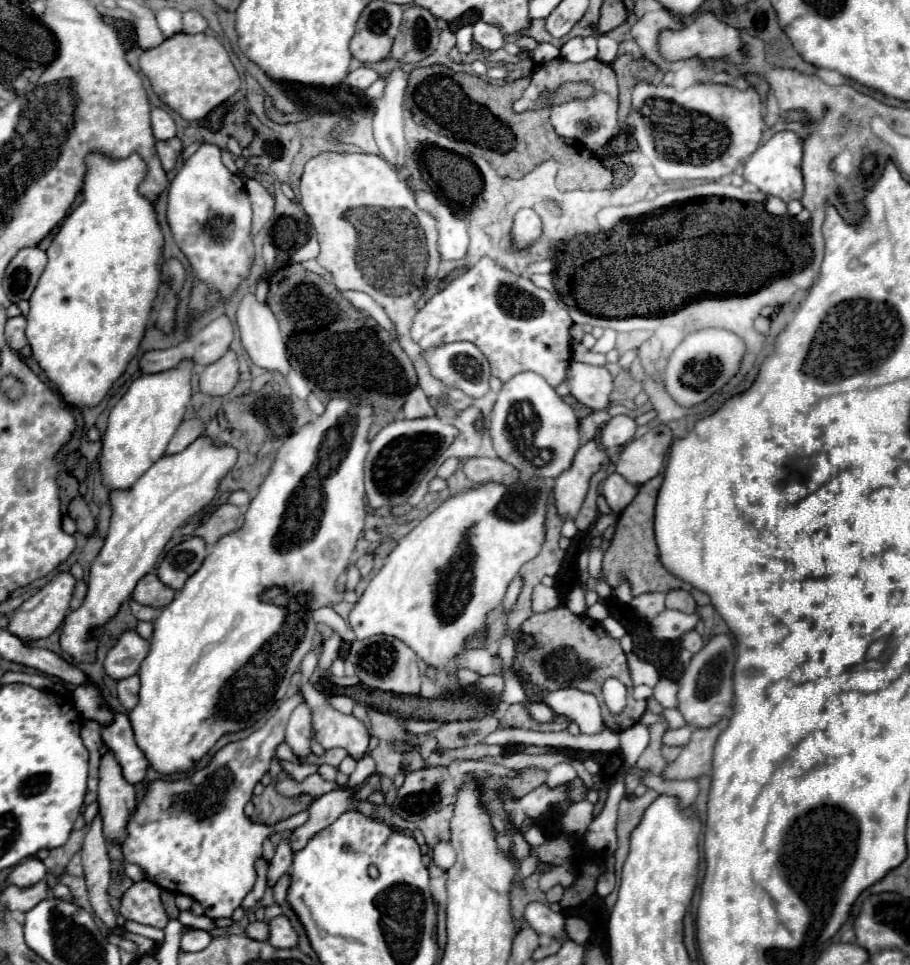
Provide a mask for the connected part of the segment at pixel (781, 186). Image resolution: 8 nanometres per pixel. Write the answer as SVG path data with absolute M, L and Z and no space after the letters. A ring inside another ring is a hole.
M780 131L748 157L742 169L742 177L758 191L766 195L776 195L782 201L802 199L804 183L802 183L800 163L802 163L802 139L792 131Z

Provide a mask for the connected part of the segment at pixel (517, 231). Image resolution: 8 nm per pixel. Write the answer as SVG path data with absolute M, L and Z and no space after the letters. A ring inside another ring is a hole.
M520 211L514 219L512 227L512 241L514 249L524 249L524 245L532 245L542 231L542 221L534 211Z

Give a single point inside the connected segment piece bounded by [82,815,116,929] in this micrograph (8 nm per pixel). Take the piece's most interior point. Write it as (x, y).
(95, 859)

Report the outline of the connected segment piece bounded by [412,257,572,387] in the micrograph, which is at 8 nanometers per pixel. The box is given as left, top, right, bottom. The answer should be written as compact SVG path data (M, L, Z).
M484 257L472 269L454 277L448 287L438 291L414 317L412 337L422 349L440 347L454 341L470 341L486 355L492 375L500 381L508 381L512 375L522 371L534 371L542 375L552 387L558 387L570 365L570 331L572 319L564 307L546 289L536 287L530 279L514 275L500 267L496 261Z

